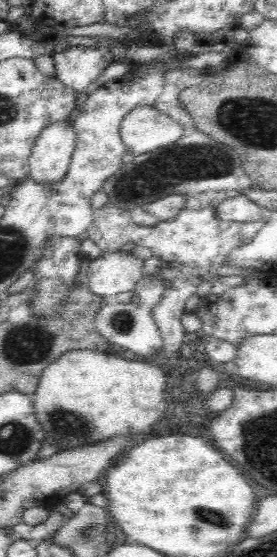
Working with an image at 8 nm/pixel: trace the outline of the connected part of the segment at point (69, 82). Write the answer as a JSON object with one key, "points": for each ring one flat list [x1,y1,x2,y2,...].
{"points":[[96,36,95,39,92,46,67,47,62,52,52,54,57,80,79,95,101,76,105,68,116,62,111,48,116,43,122,43,108,36]]}

